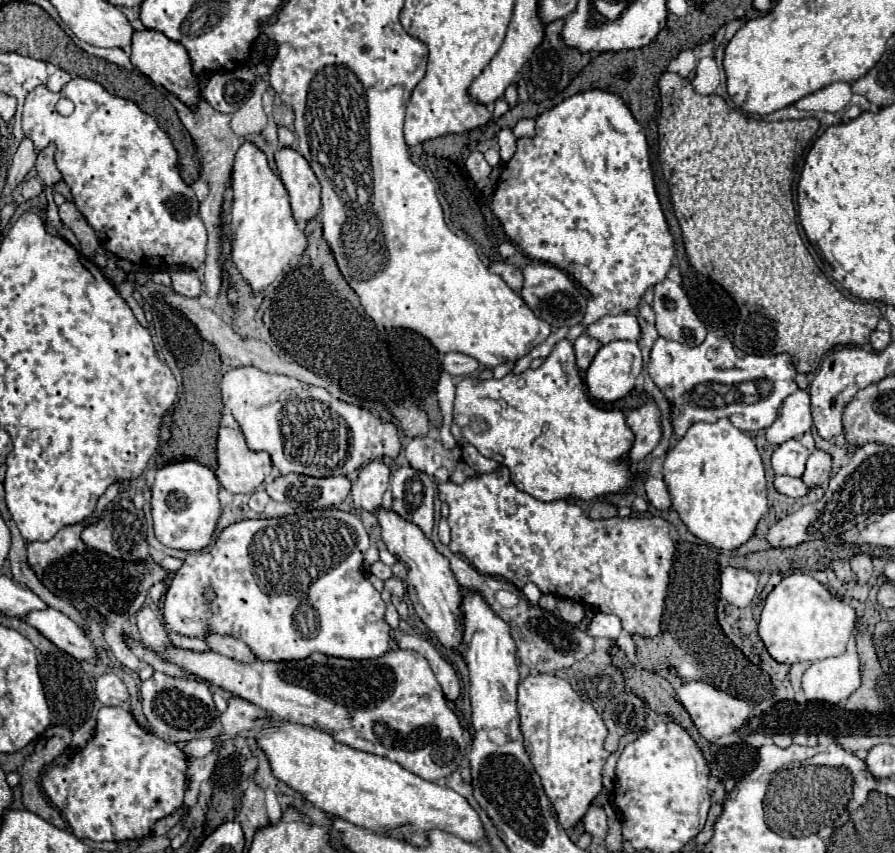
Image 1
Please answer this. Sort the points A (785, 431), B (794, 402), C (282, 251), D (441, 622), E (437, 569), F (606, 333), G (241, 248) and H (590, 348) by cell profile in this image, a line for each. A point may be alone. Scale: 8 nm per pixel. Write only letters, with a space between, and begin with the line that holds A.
A B
C G
D E
F
H

